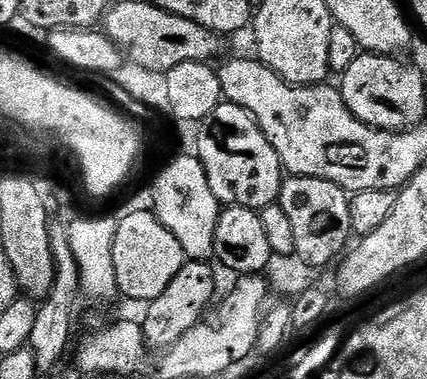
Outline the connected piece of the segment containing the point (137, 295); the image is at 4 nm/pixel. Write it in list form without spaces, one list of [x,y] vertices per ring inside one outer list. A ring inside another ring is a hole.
[[[152,212],[123,218],[115,232],[113,248],[117,290],[129,300],[148,302],[159,298],[187,262],[183,246],[179,246],[175,234],[171,234],[171,230],[167,230],[167,226],[163,226]]]

